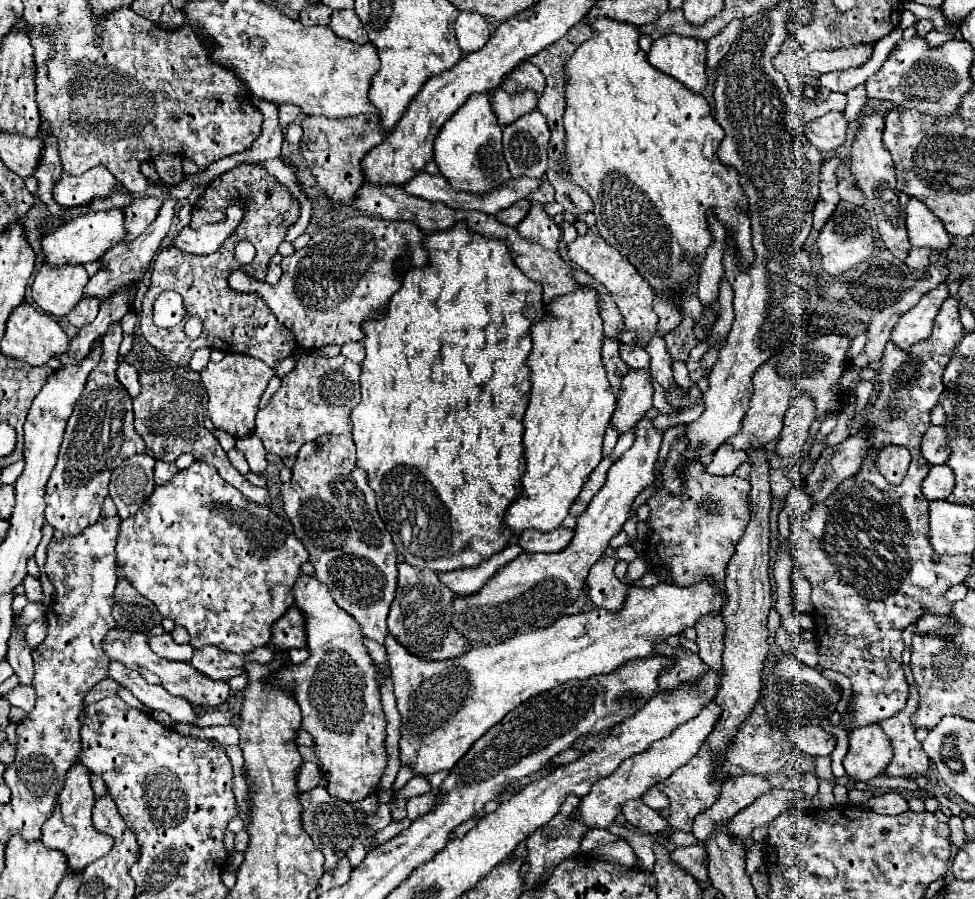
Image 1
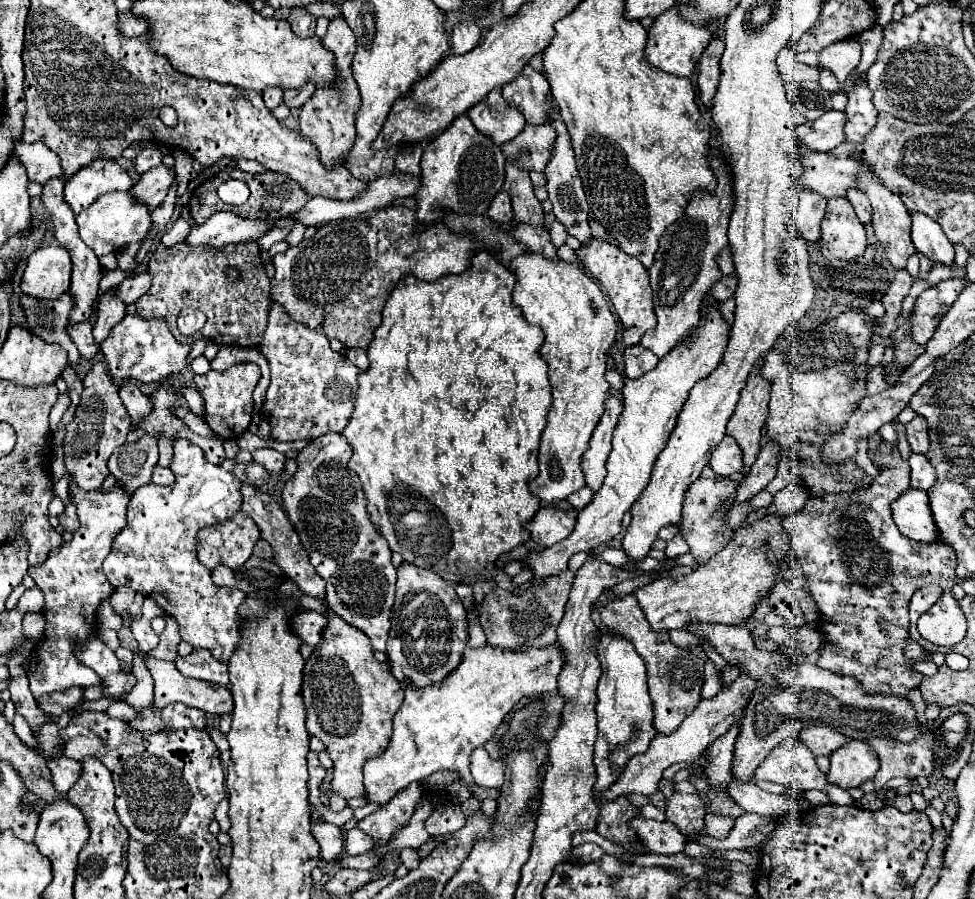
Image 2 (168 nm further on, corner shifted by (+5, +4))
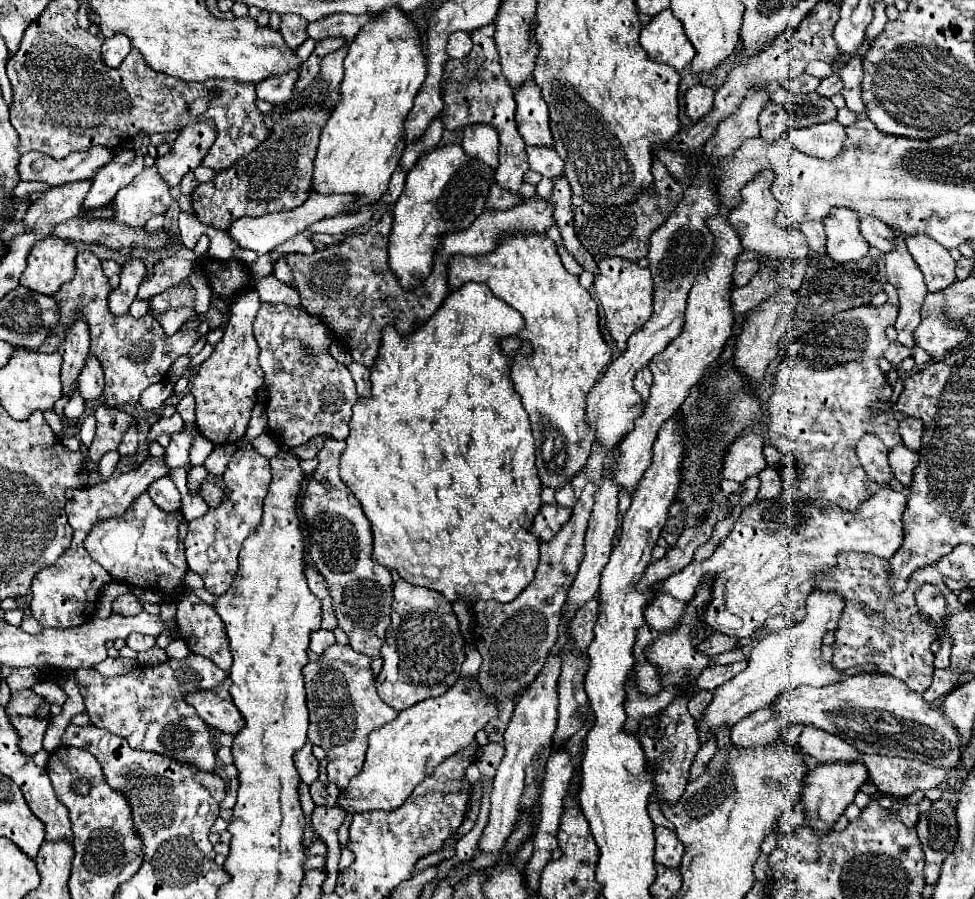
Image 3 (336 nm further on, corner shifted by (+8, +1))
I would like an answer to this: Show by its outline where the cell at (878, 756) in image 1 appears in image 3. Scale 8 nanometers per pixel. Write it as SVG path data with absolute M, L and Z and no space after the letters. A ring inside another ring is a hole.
M833 763L833 765L821 765L815 767L813 771L807 773L805 777L805 787L801 795L801 805L803 805L803 815L805 815L805 825L809 825L819 837L823 833L831 831L837 819L843 815L845 807L853 803L853 797L857 795L859 787L867 781L869 773L863 763Z

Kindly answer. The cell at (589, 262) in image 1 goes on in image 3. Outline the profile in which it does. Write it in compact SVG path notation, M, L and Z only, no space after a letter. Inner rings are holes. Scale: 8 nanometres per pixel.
M607 257L597 261L599 275L595 277L593 291L601 301L605 311L605 325L615 345L623 351L627 347L627 339L639 331L653 313L653 279L651 271L639 267L635 261L627 261L621 257Z

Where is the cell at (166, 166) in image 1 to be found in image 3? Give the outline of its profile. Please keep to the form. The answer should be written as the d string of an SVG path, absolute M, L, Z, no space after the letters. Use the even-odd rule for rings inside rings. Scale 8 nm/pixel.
M135 143L135 147L137 147L137 155L135 155L135 161L131 165L109 163L101 171L97 171L97 175L93 177L93 187L83 201L85 209L109 205L109 201L113 201L117 191L123 189L125 185L129 185L135 179L135 175L143 171L143 167L145 167L143 155L147 153L147 149L141 147L139 143Z

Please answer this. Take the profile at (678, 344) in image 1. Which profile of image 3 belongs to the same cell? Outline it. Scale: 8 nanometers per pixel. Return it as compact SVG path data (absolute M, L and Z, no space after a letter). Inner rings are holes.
M739 261L733 273L733 285L735 287L743 287L751 281L751 277L759 271L761 263L759 261Z

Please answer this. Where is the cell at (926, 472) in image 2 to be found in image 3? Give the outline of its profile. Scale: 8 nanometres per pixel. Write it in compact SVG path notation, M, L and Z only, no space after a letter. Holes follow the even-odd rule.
M905 445L893 447L889 451L889 467L891 467L895 479L899 479L905 487L911 485L913 469L917 467L917 463L919 463L919 453L907 449Z

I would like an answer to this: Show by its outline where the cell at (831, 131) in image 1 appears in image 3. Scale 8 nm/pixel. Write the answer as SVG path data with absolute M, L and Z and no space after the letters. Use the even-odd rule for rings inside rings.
M829 121L821 125L791 129L787 133L787 139L791 139L791 143L807 155L819 159L833 159L843 147L845 127L841 127L839 121Z

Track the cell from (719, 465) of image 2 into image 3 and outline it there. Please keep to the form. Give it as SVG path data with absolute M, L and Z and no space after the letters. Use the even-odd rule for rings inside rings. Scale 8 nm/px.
M743 433L727 451L723 463L723 479L739 481L759 475L767 467L763 457L763 437L757 433Z

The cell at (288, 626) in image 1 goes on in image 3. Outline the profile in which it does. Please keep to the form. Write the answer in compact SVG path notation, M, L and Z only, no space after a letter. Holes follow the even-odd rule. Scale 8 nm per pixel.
M319 629L319 631L311 633L311 651L317 653L317 655L321 655L321 653L323 653L329 645L333 645L333 643L335 643L335 635L333 635L331 631Z

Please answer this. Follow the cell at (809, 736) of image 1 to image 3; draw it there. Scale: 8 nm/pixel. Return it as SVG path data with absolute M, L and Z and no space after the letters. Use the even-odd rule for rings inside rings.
M807 725L803 729L799 745L805 753L815 757L819 763L861 761L861 755L857 753L857 749L853 749L853 745L849 745L847 741L843 741L839 737L833 737L831 733L825 733L825 731L821 731L813 725Z

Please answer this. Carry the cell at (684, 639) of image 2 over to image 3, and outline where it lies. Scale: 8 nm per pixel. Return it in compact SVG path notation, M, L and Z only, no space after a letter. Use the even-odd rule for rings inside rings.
M713 633L709 639L705 639L697 649L709 657L715 657L719 653L725 653L725 651L731 651L739 645L737 639L731 639L731 637L725 637L721 633Z

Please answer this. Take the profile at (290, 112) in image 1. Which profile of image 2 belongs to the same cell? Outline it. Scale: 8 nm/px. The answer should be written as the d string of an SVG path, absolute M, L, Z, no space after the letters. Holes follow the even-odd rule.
M308 84L302 90L284 90L284 104L292 110L292 108L302 108L308 98L314 94L314 86Z

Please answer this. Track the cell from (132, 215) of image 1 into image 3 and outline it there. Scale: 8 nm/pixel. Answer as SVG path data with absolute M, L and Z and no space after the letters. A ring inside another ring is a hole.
M213 121L189 123L185 129L179 131L171 151L157 159L157 169L169 187L179 185L185 173L195 171L201 165L205 153L211 149L217 131L213 129Z

